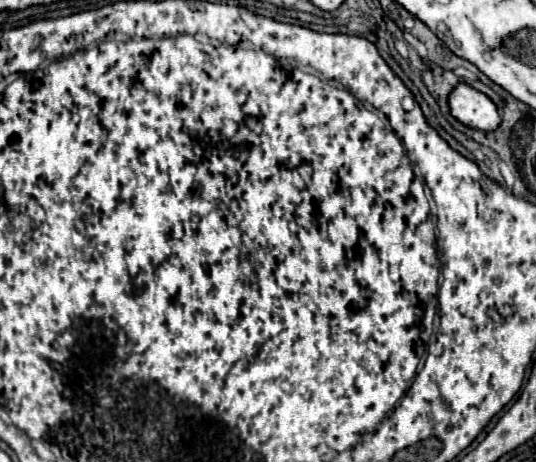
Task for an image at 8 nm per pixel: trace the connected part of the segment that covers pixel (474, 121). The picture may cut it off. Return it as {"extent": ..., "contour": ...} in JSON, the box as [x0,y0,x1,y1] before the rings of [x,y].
{"extent":[450,84,502,130],"contour":[[[458,84],[450,94],[452,116],[476,130],[496,130],[502,122],[496,104],[470,84]]]}

